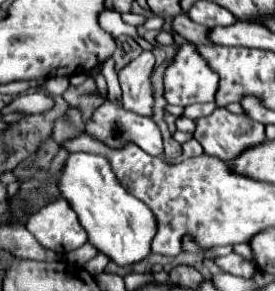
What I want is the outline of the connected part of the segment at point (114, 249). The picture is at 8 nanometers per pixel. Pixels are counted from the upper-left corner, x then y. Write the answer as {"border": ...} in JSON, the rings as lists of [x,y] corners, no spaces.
{"border":[[[75,152],[69,154],[63,164],[63,174],[59,178],[59,192],[77,212],[81,226],[89,234],[89,242],[119,266],[133,264],[149,256],[151,240],[157,232],[155,216],[141,200],[131,196],[117,180],[115,172],[109,168],[109,160],[103,156]]]}

